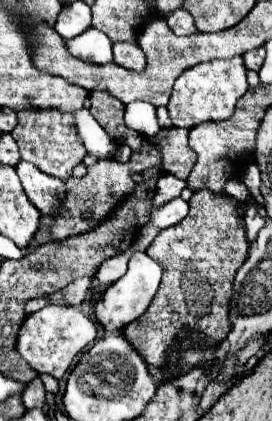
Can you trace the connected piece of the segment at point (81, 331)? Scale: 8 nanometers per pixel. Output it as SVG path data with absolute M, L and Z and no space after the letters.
M46 305L44 309L40 309L24 319L24 323L18 331L16 349L36 373L48 373L48 375L60 379L68 371L72 359L86 345L90 345L96 339L96 335L98 335L96 323L90 317L86 317L82 311L78 311L76 307Z

